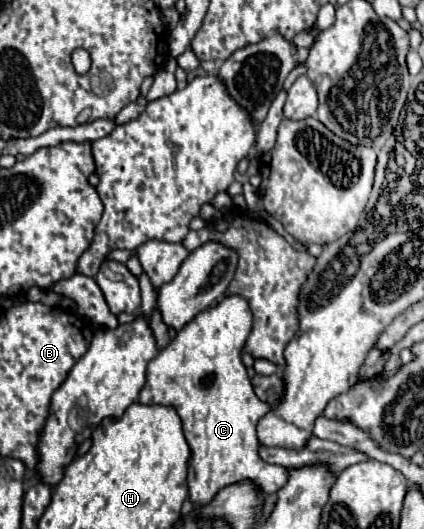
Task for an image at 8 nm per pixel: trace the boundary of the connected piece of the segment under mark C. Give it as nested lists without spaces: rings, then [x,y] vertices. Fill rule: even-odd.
[[[226,294],[194,316],[166,348],[148,364],[148,380],[140,392],[142,404],[174,406],[192,450],[188,466],[188,498],[194,506],[208,504],[218,490],[240,480],[254,480],[264,494],[278,492],[288,482],[284,466],[272,466],[258,456],[256,422],[270,408],[258,400],[242,362],[242,350],[252,330],[252,312],[244,296]]]

